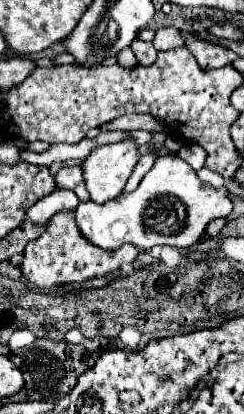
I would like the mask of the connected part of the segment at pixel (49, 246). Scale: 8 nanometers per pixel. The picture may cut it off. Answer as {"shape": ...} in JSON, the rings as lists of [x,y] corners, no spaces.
{"shape":[[[58,212],[56,216],[52,216],[48,230],[40,238],[28,242],[20,270],[38,288],[54,288],[58,284],[84,282],[88,278],[114,272],[114,270],[118,270],[118,266],[122,262],[132,264],[136,254],[138,254],[138,248],[134,244],[124,244],[112,252],[108,252],[104,248],[96,248],[94,244],[88,244],[88,240],[84,240],[84,236],[80,236],[80,230],[76,228],[76,214],[74,212]]]}

